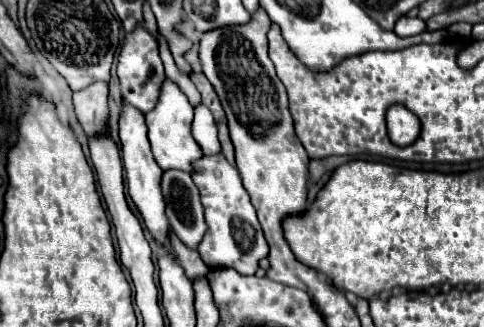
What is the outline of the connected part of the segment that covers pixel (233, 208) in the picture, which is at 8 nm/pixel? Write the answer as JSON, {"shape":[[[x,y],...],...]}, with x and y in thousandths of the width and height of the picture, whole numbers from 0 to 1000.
{"shape":[[[457,468],[424,474],[399,498],[399,560],[415,590],[428,682],[428,713],[419,719],[419,737],[407,755],[419,798],[432,817],[461,810],[490,823],[498,841],[523,841],[535,817],[535,792],[552,786],[556,749],[543,725],[527,633],[514,615],[490,511],[473,505]]]}

